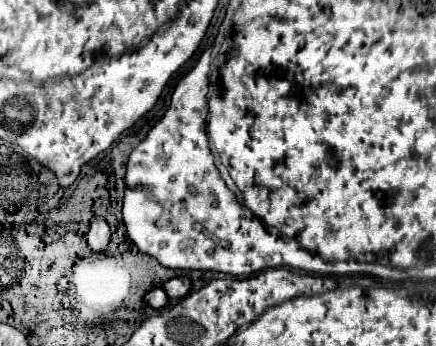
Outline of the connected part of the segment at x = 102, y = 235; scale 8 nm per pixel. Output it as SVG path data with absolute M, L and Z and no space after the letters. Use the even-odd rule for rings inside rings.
M93 218L91 220L91 230L87 232L87 244L93 252L105 252L109 244L109 226L103 218Z

